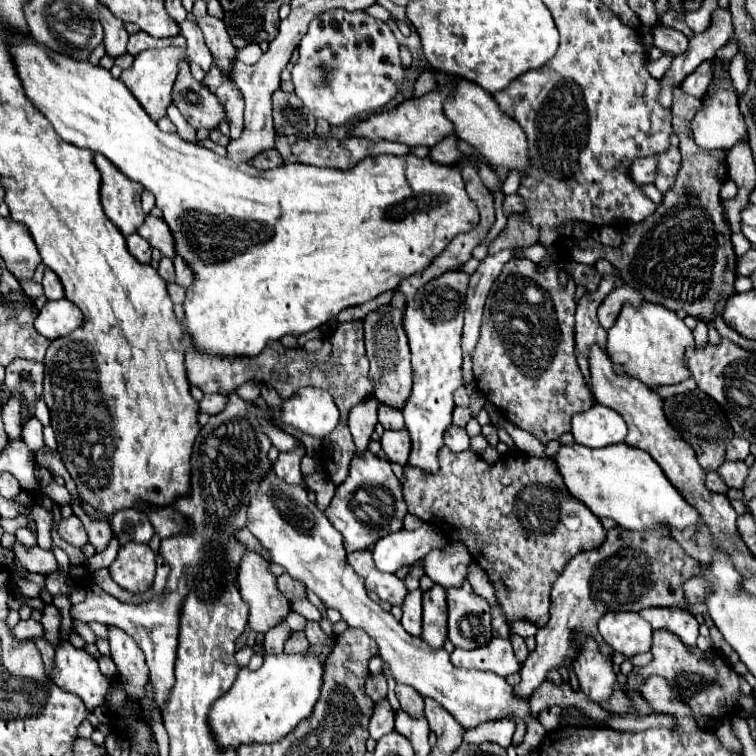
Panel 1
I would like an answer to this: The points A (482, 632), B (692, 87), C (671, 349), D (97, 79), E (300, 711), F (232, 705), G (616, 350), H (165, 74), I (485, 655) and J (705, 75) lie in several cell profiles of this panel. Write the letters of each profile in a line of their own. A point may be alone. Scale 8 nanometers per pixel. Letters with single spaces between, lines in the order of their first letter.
A
B J
C G
D
E F
H
I

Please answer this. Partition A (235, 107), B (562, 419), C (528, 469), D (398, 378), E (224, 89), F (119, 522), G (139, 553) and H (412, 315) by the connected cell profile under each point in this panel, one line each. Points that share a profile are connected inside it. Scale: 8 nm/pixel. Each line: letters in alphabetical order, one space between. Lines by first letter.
A E
B
C
D
F
G
H

